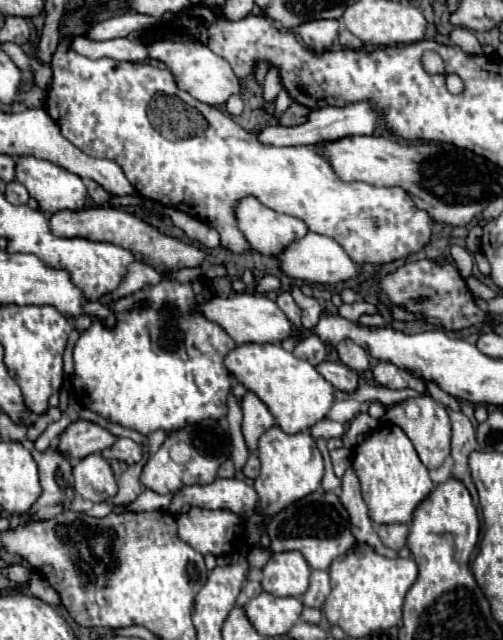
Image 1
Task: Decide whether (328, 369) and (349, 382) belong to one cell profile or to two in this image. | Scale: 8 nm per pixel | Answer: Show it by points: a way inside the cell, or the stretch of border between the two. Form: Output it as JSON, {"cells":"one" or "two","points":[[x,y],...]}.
{"cells":"one","points":[[328,375]]}

